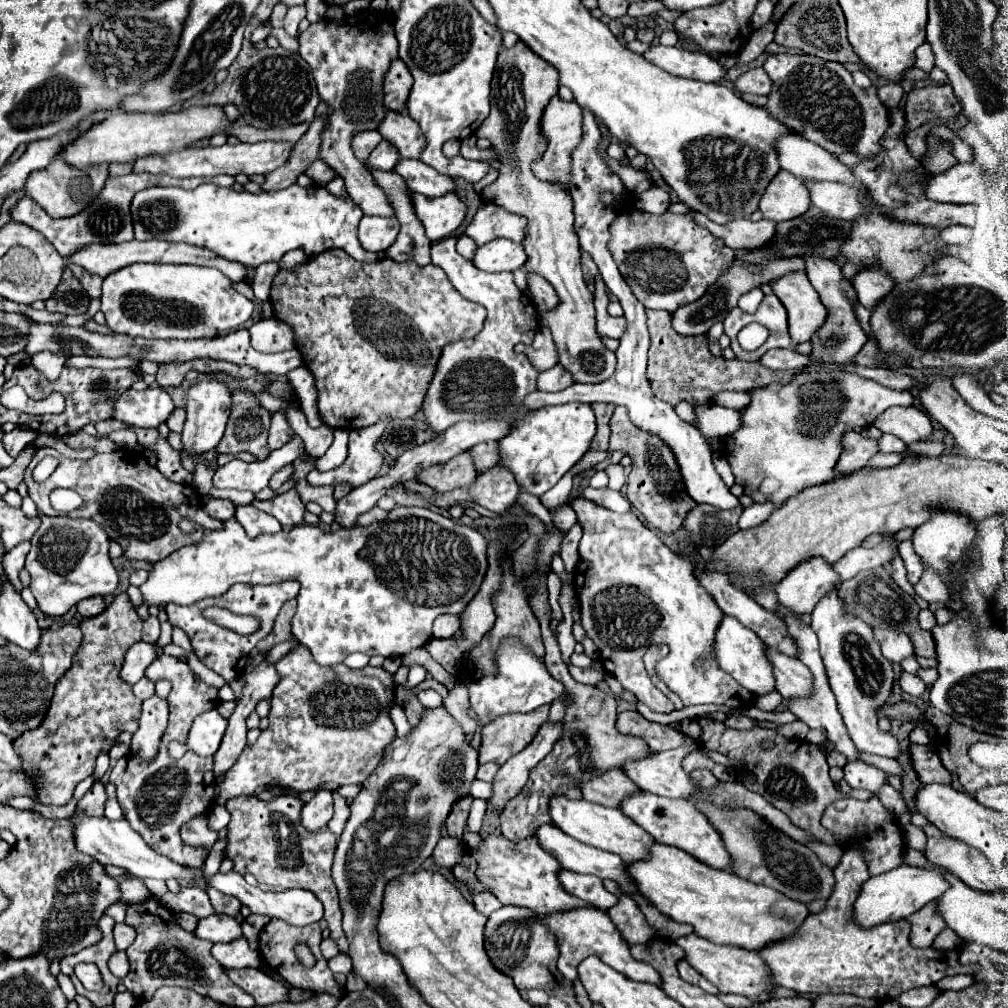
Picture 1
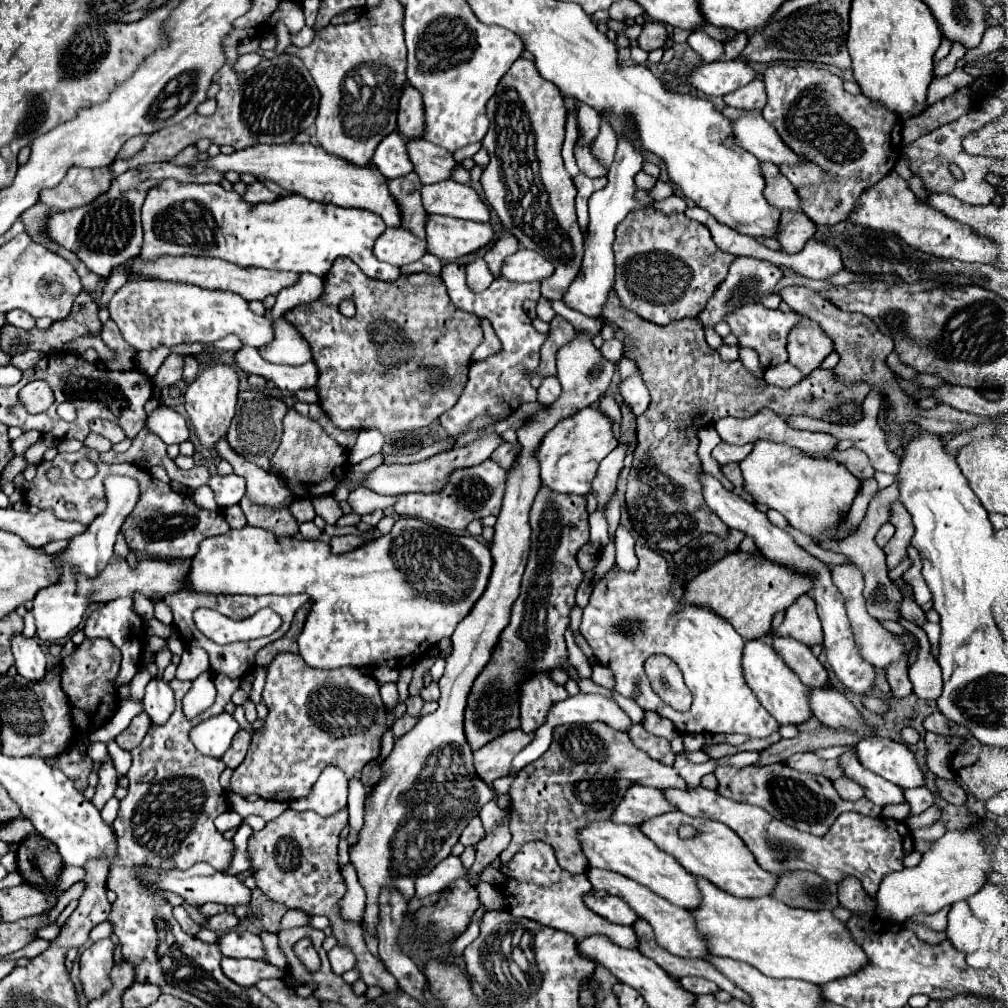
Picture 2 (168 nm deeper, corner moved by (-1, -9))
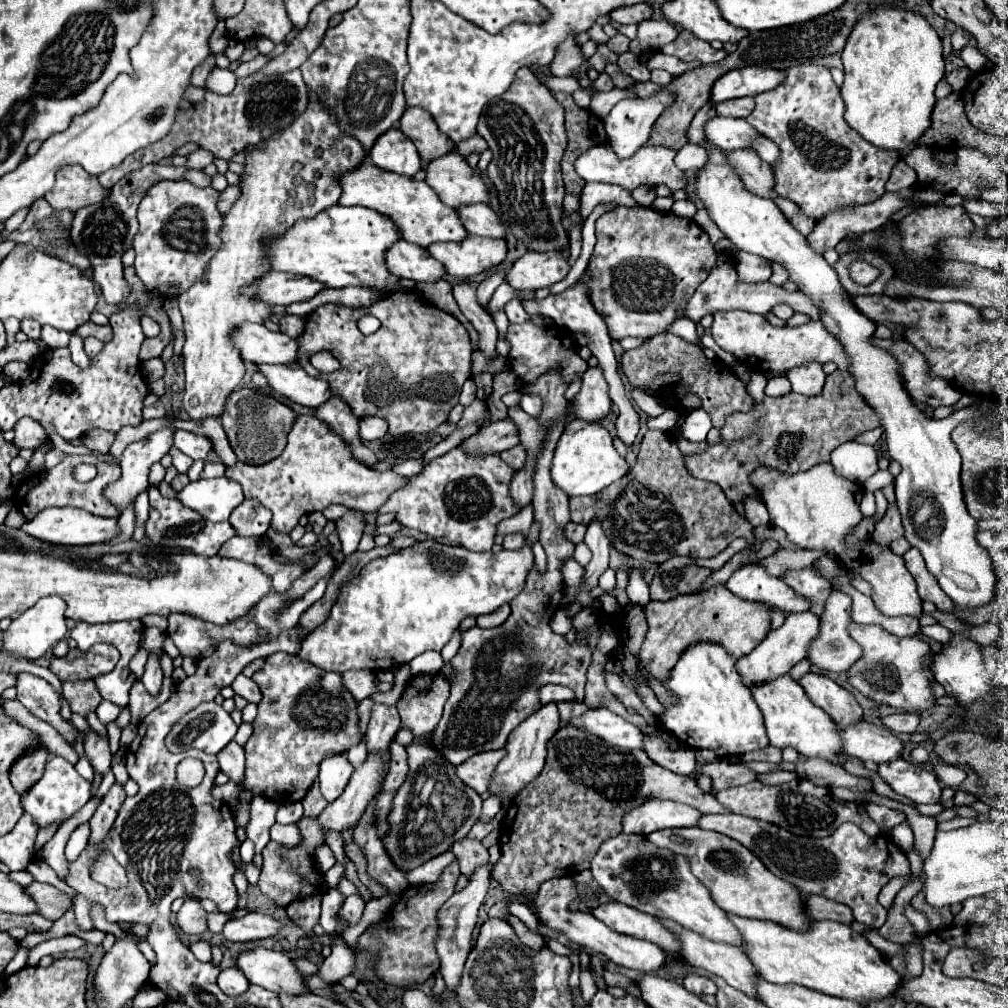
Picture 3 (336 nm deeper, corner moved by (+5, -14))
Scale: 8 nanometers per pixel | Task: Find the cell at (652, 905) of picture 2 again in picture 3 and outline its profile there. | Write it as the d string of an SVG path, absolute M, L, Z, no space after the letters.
M660 918L660 922L662 922L666 928L670 928L670 930L678 936L678 940L682 942L682 958L684 958L686 962L690 962L692 966L702 968L702 970L706 970L706 972L710 972L710 974L714 974L714 976L724 978L732 988L738 988L738 990L742 990L746 996L758 1000L758 994L756 994L756 990L754 990L754 978L758 978L760 974L758 974L758 970L754 970L754 964L750 962L750 958L746 958L744 950L740 950L740 948L736 948L736 946L726 946L726 944L718 944L718 942L706 940L704 936L694 934L694 932L690 932L690 930L686 930L686 928L682 928L682 926L678 926L676 922L666 920L666 918Z

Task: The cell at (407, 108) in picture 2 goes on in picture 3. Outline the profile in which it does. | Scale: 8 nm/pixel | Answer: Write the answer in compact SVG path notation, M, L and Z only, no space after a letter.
M406 108L400 118L400 130L416 144L424 164L456 150L446 134L438 130L438 124L430 118L430 114L420 108Z

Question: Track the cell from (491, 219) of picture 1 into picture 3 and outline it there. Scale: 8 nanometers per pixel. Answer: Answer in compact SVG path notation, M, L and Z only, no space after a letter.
M496 270L496 272L492 272L486 280L482 280L482 282L480 282L480 286L476 288L478 304L480 304L484 310L486 310L488 302L490 302L490 298L492 298L494 290L496 290L502 282L504 282L504 272L502 272L502 270Z

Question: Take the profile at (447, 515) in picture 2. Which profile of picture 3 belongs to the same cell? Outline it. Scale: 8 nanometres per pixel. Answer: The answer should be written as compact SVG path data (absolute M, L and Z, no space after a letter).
M456 446L448 454L428 462L420 474L408 478L408 482L402 488L398 488L378 512L396 512L396 520L402 522L406 528L416 528L428 534L430 538L448 540L450 545L464 546L474 552L484 552L490 550L494 544L496 526L502 520L520 512L520 506L514 502L514 498L510 498L510 478L514 474L516 470L502 462L498 454L476 456L472 452L466 452L464 446Z

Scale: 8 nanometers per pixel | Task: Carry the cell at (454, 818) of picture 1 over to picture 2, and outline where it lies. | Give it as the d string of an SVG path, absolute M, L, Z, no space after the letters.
M474 817L474 819L470 821L470 825L466 825L466 829L462 831L460 843L462 843L462 845L476 845L482 837L484 837L482 821L480 821L480 817Z

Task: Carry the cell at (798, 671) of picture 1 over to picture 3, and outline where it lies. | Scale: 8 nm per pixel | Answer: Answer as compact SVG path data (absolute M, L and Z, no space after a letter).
M860 722L838 728L846 752L860 758L862 762L872 760L876 764L884 764L902 758L904 742L888 728L876 726L872 722Z

